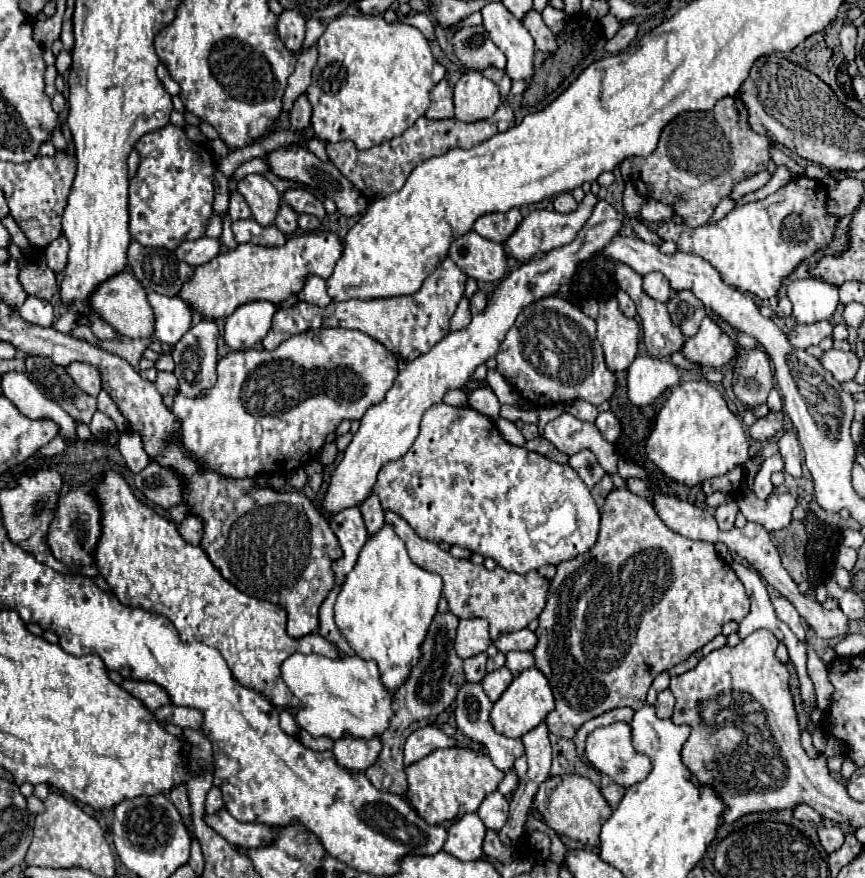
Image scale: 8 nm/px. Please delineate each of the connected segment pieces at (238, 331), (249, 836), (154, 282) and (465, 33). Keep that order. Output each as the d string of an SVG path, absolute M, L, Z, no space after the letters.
M255 300L239 306L225 322L225 342L231 350L247 350L265 338L277 306Z
M221 808L215 814L203 814L203 820L209 828L213 828L217 834L221 834L229 844L243 846L243 848L257 848L263 844L269 844L277 838L277 828L265 826L265 824L249 824L235 820L225 808Z
M139 242L129 244L129 268L143 288L165 296L177 296L183 282L193 274L193 268L179 262L173 252L165 248L143 248Z
M483 26L455 28L451 34L453 50L465 70L485 70L489 66L505 68L505 54L493 44Z

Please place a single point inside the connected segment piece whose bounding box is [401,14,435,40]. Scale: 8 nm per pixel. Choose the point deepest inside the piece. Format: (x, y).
(421, 21)

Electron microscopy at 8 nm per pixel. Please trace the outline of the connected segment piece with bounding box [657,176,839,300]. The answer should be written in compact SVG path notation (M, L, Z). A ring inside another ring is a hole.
M795 176L765 200L733 208L723 220L699 228L689 228L683 222L663 222L657 234L663 240L673 240L677 250L697 254L721 274L723 282L757 294L767 300L777 294L781 282L817 250L823 250L835 234L839 218L827 212L827 190L821 182L807 176Z

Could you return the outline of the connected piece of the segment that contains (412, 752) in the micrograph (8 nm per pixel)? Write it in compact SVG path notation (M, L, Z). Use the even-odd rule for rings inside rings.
M435 726L419 728L405 742L405 766L425 758L427 754L431 754L437 748L447 748L447 746L461 746L461 744L455 742L453 738L449 738L443 730L439 730Z

